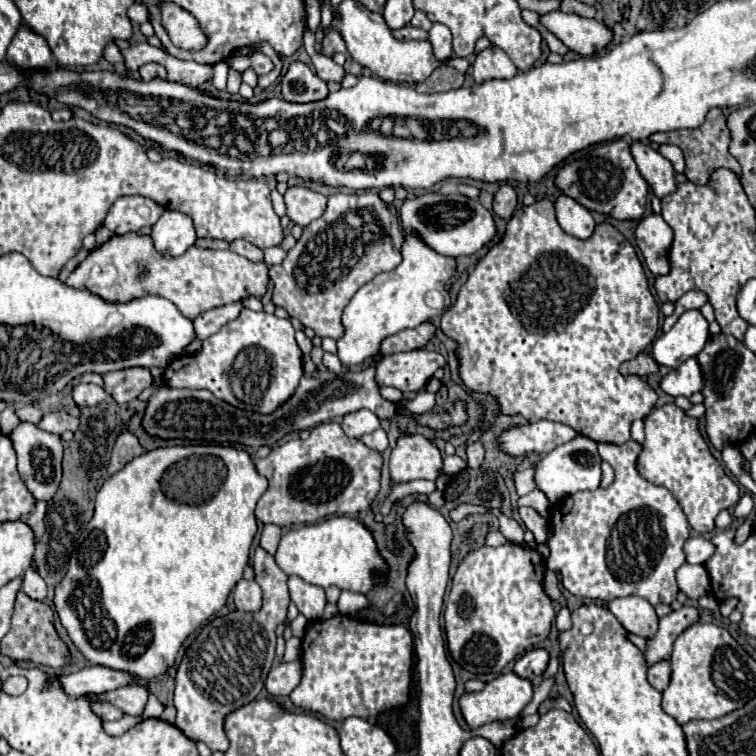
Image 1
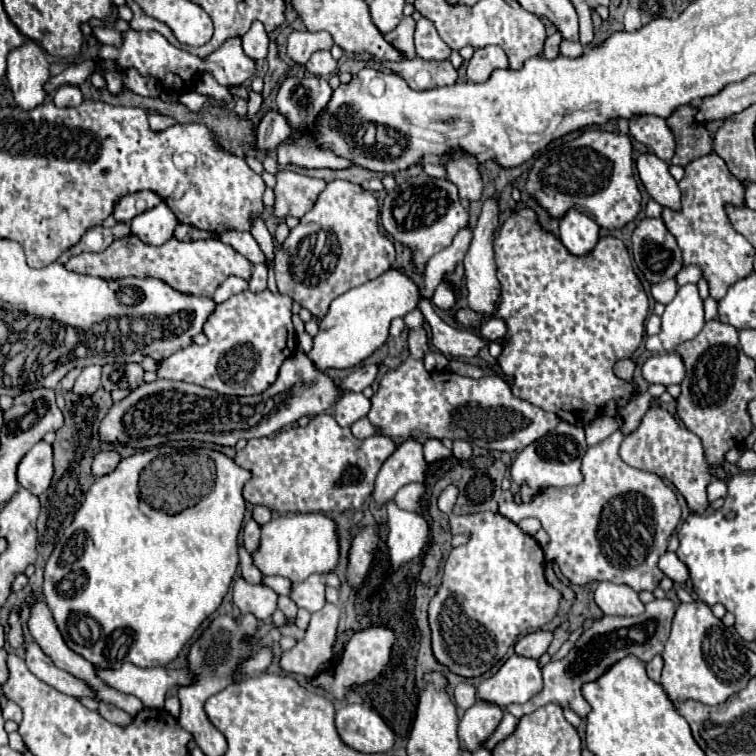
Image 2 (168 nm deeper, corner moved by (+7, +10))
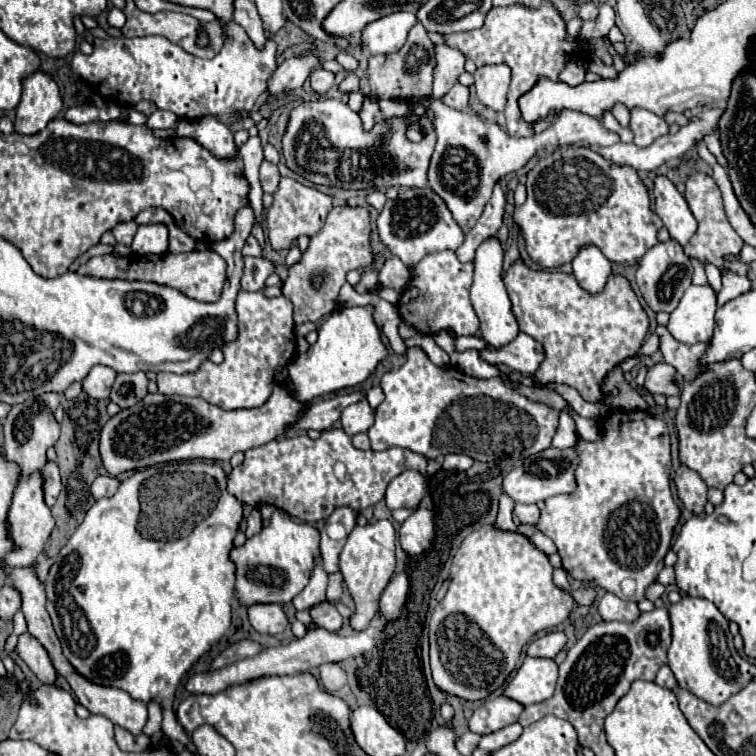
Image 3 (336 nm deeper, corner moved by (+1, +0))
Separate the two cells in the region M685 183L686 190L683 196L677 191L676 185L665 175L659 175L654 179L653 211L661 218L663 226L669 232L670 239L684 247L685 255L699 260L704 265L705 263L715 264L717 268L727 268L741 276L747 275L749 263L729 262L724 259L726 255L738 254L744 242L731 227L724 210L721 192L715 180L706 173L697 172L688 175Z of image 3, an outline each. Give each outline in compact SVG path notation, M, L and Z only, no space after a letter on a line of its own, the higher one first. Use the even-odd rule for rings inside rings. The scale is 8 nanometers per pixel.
M695 173L688 175L688 179L685 180L686 190L684 197L687 200L687 205L691 209L691 213L698 222L698 227L691 237L691 240L684 247L685 255L690 258L695 258L705 263L715 264L717 268L727 268L735 272L735 274L740 274L741 276L747 275L749 270L749 263L743 263L740 261L729 262L724 259L726 255L735 255L741 251L744 242L743 239L739 237L739 234L733 230L731 223L729 222L726 212L724 210L723 200L719 187L712 176L708 176L706 173Z
M665 175L655 177L652 193L655 197L653 211L661 218L670 239L685 247L698 227L697 219L691 213L686 198Z

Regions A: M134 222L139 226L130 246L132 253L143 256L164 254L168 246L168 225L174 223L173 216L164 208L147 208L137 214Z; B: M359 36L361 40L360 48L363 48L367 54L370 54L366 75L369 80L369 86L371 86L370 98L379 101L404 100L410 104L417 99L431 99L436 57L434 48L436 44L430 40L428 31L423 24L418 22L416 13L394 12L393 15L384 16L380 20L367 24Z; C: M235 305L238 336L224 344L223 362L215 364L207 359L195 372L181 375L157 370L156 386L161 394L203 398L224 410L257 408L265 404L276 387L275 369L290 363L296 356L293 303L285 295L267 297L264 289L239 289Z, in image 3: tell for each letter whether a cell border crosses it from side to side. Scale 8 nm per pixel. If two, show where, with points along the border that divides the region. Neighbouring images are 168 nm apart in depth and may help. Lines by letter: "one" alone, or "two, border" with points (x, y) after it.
A: two, border (139, 225), (147, 223), (164, 223), (167, 225)
B: two, border (417, 20), (410, 28), (401, 47), (390, 53), (370, 56)
C: one

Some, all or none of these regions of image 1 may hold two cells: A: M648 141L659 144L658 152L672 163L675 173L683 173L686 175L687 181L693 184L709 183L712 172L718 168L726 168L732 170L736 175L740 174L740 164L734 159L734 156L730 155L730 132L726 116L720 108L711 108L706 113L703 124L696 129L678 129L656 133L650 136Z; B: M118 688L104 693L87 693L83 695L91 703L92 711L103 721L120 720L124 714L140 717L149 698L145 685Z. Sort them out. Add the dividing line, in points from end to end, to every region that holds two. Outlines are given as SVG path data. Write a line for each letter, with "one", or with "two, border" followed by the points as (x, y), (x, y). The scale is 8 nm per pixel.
A: two, border (659, 144), (673, 143), (681, 149), (684, 161), (683, 173)
B: two, border (91, 703), (93, 701), (112, 703), (123, 714)

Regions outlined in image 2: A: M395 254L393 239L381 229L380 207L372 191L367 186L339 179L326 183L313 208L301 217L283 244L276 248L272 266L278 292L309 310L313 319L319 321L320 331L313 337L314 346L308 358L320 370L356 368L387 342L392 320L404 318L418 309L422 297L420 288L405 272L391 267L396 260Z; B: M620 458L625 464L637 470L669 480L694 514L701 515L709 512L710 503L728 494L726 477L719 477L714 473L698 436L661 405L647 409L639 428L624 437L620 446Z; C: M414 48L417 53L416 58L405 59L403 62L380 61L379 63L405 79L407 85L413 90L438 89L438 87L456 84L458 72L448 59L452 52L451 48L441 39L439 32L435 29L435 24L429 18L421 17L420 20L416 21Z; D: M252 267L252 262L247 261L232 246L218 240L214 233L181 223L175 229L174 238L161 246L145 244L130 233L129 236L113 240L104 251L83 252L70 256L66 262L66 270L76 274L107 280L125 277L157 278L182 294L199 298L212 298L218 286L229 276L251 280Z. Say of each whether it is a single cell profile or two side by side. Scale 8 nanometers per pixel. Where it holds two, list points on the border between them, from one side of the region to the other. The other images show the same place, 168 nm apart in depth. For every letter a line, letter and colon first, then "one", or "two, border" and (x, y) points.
A: two, border (391, 267), (373, 279), (341, 293), (329, 305), (320, 321)
B: two, border (725, 482), (715, 480), (706, 488), (709, 503)
C: two, border (417, 57), (423, 57), (428, 60), (447, 59)
D: two, border (216, 236), (193, 240), (179, 240), (174, 237)

